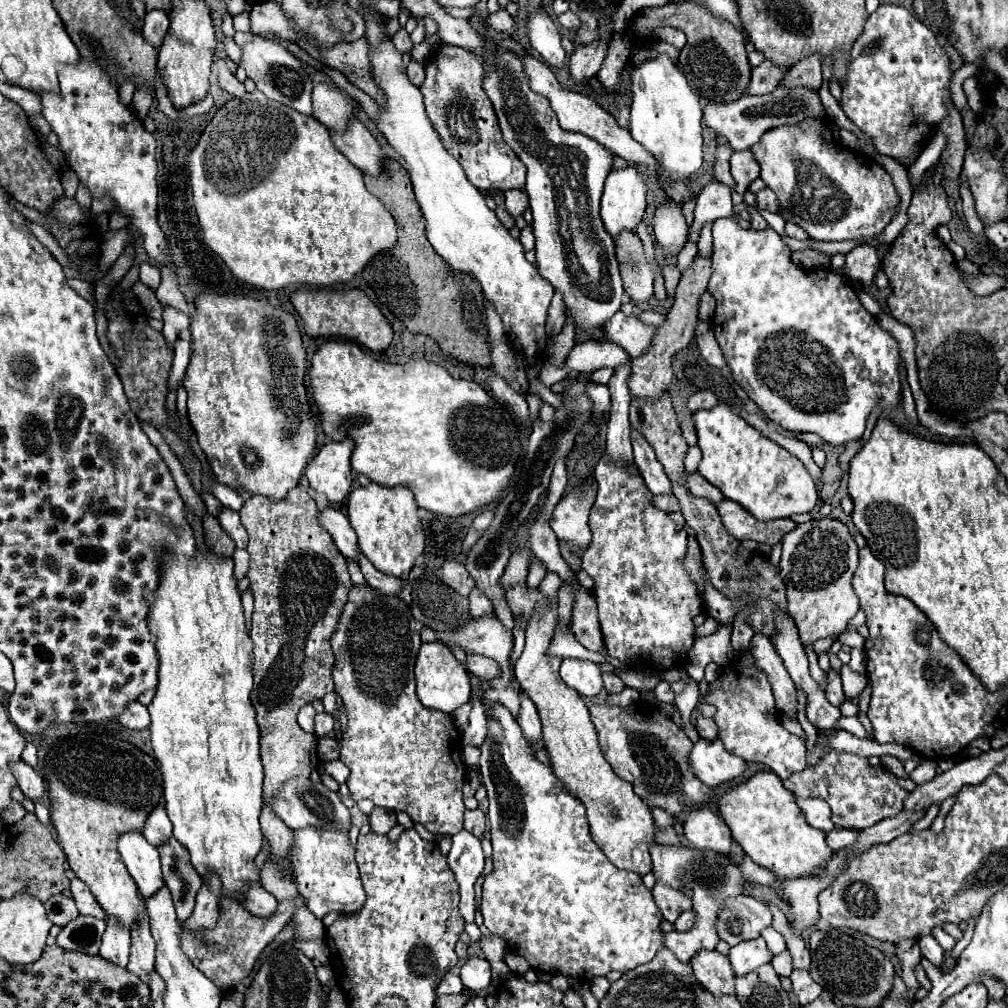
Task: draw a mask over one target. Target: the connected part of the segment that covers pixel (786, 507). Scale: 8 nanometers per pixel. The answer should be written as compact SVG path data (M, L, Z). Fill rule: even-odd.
M718 403L712 409L696 411L694 423L698 431L698 447L702 449L698 471L718 487L726 499L740 503L760 521L788 519L790 515L812 511L818 493L804 463L748 425L730 409L730 405Z

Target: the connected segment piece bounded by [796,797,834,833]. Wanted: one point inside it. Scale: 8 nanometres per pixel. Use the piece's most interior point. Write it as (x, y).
(817, 813)

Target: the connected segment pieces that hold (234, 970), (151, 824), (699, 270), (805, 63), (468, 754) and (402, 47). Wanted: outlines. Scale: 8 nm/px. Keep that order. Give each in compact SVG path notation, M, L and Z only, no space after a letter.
M298 895L292 901L282 901L278 905L276 915L272 915L268 919L260 919L260 917L254 917L252 913L248 913L236 901L222 899L222 915L218 919L216 931L208 931L208 935L182 933L182 949L196 969L200 969L218 989L222 989L224 993L230 993L230 991L236 989L236 985L246 975L250 975L250 971L252 971L258 955L262 953L262 949L270 941L274 941L274 937L284 929L284 925L292 919L292 915L296 913L296 909L302 903L304 903L302 895Z
M162 807L152 811L152 815L146 819L142 835L154 847L160 847L162 843L166 843L172 837L172 823L170 823L170 819Z
M696 255L694 263L682 273L680 285L676 289L674 305L668 311L666 323L660 325L660 329L656 333L656 339L654 339L654 345L648 349L646 355L642 355L638 359L632 359L632 373L628 377L630 395L656 401L664 391L668 391L668 385L672 381L672 355L678 349L688 347L688 343L694 337L694 327L698 323L698 301L700 301L702 293L706 291L706 285L710 281L710 275L712 275L712 259L710 257Z
M812 55L798 61L792 69L786 71L786 75L780 81L780 85L784 87L808 87L814 91L820 89L820 83L822 83L820 55Z
M466 745L462 749L462 759L468 767L478 766L480 754L479 748L470 745Z
M400 27L400 29L392 35L392 43L394 43L394 47L396 47L402 55L404 55L404 53L410 53L412 47L414 47L414 43L412 43L412 39L410 39L410 35L406 33L404 27Z

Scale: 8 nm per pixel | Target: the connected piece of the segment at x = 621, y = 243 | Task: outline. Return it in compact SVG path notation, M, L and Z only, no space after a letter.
M620 231L614 239L616 243L616 259L620 265L622 287L624 293L638 305L648 303L654 295L654 269L644 255L644 247L640 237L634 231Z

